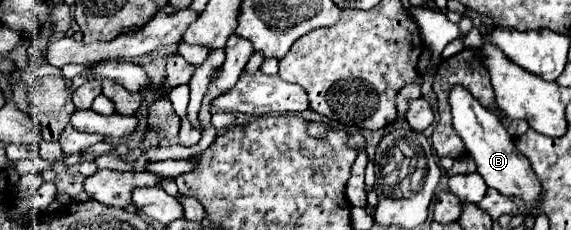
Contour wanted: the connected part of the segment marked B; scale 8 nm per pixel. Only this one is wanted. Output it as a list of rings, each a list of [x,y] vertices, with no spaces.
[[[453,88],[449,104],[453,112],[453,128],[463,138],[467,154],[475,160],[477,172],[483,176],[485,184],[499,190],[507,198],[521,198],[525,212],[531,212],[541,202],[543,188],[537,180],[537,174],[531,170],[529,160],[513,144],[513,138],[509,136],[503,122],[493,112],[483,108],[465,88]]]

